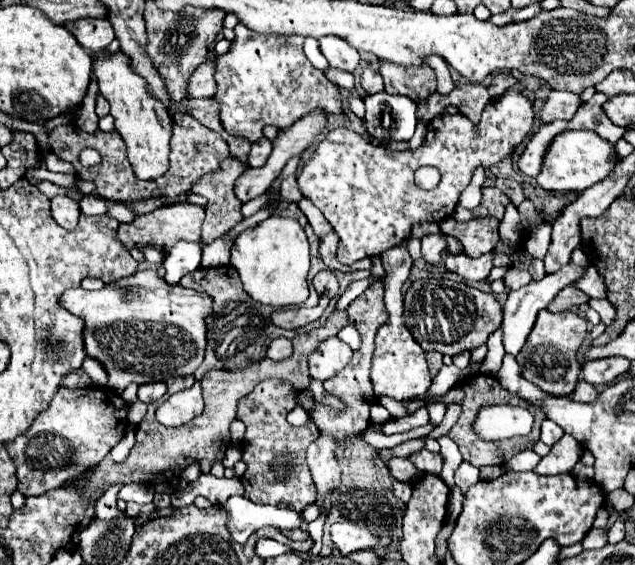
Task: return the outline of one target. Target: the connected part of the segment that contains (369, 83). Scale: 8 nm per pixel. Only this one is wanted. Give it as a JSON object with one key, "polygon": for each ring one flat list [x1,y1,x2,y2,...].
{"polygon":[[367,69,367,71,363,71,363,75,361,75,361,87,365,89,367,95,381,93,381,91,383,91,383,77,381,77,377,71]]}

